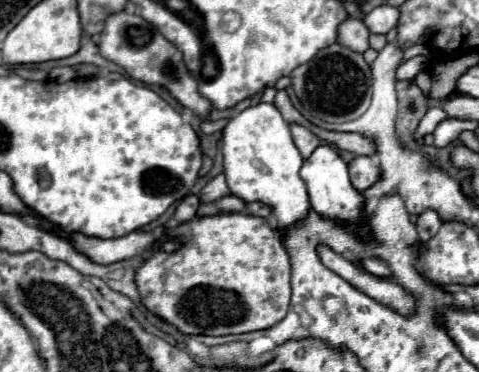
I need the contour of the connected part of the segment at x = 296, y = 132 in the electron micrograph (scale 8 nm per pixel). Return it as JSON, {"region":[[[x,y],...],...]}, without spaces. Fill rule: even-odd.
{"region":[[[291,124],[291,134],[293,134],[293,142],[299,148],[299,152],[301,152],[303,158],[309,158],[311,152],[319,144],[323,144],[321,140],[317,140],[317,136],[313,136],[313,132],[309,132],[309,128],[305,128],[301,124]]]}

